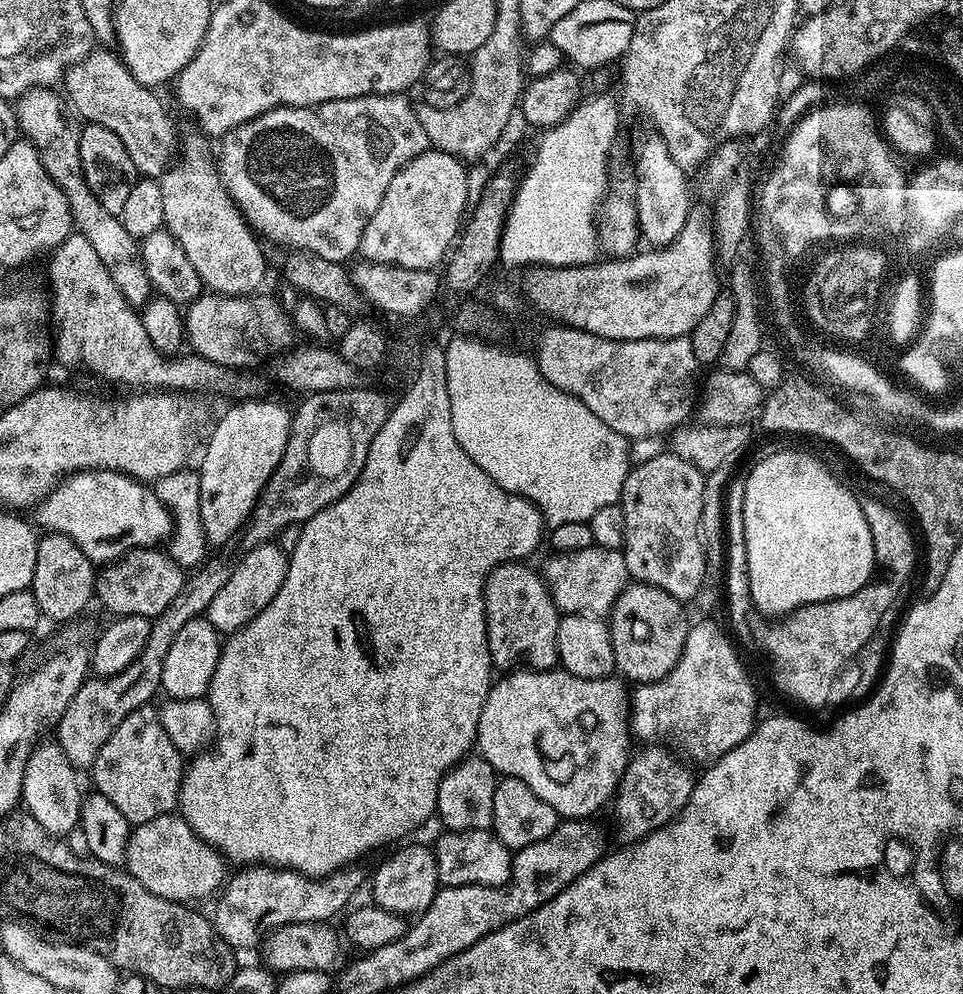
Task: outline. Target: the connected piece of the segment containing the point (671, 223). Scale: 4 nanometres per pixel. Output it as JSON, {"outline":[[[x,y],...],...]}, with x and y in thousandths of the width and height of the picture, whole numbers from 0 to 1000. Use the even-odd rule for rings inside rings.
{"outline":[[[670,129],[658,139],[656,157],[660,175],[660,224],[664,227],[666,240],[674,248],[690,248],[698,245],[700,239],[708,233],[719,203],[714,199],[713,174],[697,159],[692,145],[684,134]]]}

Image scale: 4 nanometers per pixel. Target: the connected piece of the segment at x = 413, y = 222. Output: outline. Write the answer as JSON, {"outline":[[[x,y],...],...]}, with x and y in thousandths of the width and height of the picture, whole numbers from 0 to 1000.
{"outline":[[[452,151],[434,155],[434,159],[430,159],[422,167],[417,167],[417,171],[413,171],[413,175],[409,175],[409,179],[405,179],[405,187],[401,187],[401,195],[397,195],[397,203],[393,203],[393,211],[388,211],[384,223],[380,223],[380,231],[376,231],[373,257],[384,266],[404,266],[426,272],[438,272],[439,270],[449,272],[454,269],[452,266],[460,267],[467,251],[475,244],[476,234],[479,232],[480,222],[483,220],[484,210],[488,205],[488,200],[486,201],[486,173],[482,169],[485,169],[483,162]]]}

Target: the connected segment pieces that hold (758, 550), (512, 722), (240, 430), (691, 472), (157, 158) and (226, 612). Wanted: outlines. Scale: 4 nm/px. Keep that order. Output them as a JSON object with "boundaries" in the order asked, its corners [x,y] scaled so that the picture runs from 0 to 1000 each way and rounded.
{"boundaries":[[[[810,453],[806,457],[789,461],[789,464],[782,469],[781,476],[775,479],[773,489],[774,508],[771,518],[774,521],[775,567],[778,569],[779,598],[782,610],[788,619],[790,616],[793,620],[813,622],[819,616],[827,616],[831,612],[857,608],[860,604],[873,604],[895,594],[895,590],[899,590],[907,582],[906,574],[911,574],[912,568],[908,557],[908,541],[903,541],[903,525],[899,525],[899,517],[895,517],[894,500],[888,499],[881,487],[867,483],[853,465],[837,457]]],[[[541,674],[520,679],[505,698],[505,706],[501,710],[501,718],[496,722],[493,752],[496,754],[497,760],[502,761],[505,767],[509,767],[509,771],[520,782],[533,781],[546,787],[546,791],[550,791],[550,795],[555,795],[555,799],[559,799],[559,803],[563,803],[563,807],[567,807],[577,816],[578,822],[592,825],[618,822],[615,820],[627,808],[628,812],[639,802],[640,795],[644,792],[644,784],[648,781],[650,771],[658,757],[658,752],[656,753],[658,741],[654,735],[654,696],[651,691],[649,693],[648,691],[650,691],[649,685],[644,682],[610,684],[585,674],[570,674],[568,676]]],[[[253,400],[242,410],[237,410],[228,419],[228,424],[220,431],[220,440],[216,443],[216,452],[208,463],[206,474],[210,489],[210,533],[217,548],[233,547],[236,543],[246,542],[247,536],[262,520],[264,509],[276,489],[276,485],[285,477],[289,465],[293,465],[293,457],[297,453],[297,445],[303,428],[303,414],[295,406],[287,402],[270,402],[271,400]]],[[[690,453],[686,459],[669,463],[661,471],[660,468],[653,470],[644,498],[643,508],[650,523],[650,541],[646,554],[653,580],[666,588],[683,590],[683,594],[692,594],[692,598],[707,606],[715,606],[726,598],[727,591],[731,588],[731,578],[735,575],[731,551],[727,548],[727,522],[731,519],[731,483],[732,476],[717,469],[717,465],[698,458],[697,454]]],[[[97,50],[88,60],[81,62],[67,72],[64,89],[71,92],[70,104],[72,106],[75,104],[79,108],[78,116],[84,122],[110,127],[110,131],[115,131],[117,135],[123,135],[123,139],[127,139],[127,147],[131,147],[131,155],[135,155],[135,163],[139,163],[142,174],[146,178],[165,179],[174,172],[185,153],[183,129],[179,126],[179,121],[174,118],[169,103],[162,98],[163,94],[159,90],[144,85],[119,51]]],[[[290,546],[264,547],[256,554],[258,556],[245,568],[240,568],[235,581],[235,590],[231,590],[231,594],[226,594],[226,598],[222,598],[222,606],[218,606],[214,617],[214,623],[229,638],[246,636],[248,632],[255,631],[261,624],[268,622],[268,618],[272,618],[272,614],[276,614],[276,610],[280,610],[285,598],[289,598],[289,594],[293,594],[293,586],[297,586],[300,556],[295,555]]]]}

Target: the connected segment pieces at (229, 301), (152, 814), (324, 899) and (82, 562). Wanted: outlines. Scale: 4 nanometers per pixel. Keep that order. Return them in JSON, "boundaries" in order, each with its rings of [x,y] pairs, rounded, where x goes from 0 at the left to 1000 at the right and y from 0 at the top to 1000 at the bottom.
{"boundaries":[[[[209,296],[205,298],[198,306],[194,307],[191,314],[194,349],[202,357],[242,372],[265,371],[262,370],[265,366],[273,367],[283,356],[300,353],[305,346],[303,343],[305,327],[300,315],[298,313],[295,315],[291,311],[289,303],[274,297]]],[[[150,708],[139,718],[131,718],[127,730],[110,742],[110,751],[102,755],[102,763],[98,763],[93,774],[93,780],[98,788],[99,796],[105,797],[127,819],[131,819],[133,828],[140,831],[147,827],[156,827],[156,823],[164,823],[173,817],[182,818],[187,808],[187,788],[191,785],[192,762],[177,746],[177,738],[168,734],[165,715],[158,708]]],[[[253,871],[236,882],[223,906],[224,919],[219,919],[218,925],[224,940],[243,956],[262,954],[265,950],[267,953],[286,934],[309,928],[331,930],[344,927],[344,922],[352,923],[367,908],[366,900],[377,889],[379,892],[380,877],[378,881],[374,871],[354,873],[351,877],[344,877],[342,881],[331,883],[302,877],[300,873]]],[[[50,535],[40,540],[42,548],[39,549],[39,565],[35,569],[35,581],[31,595],[35,602],[39,602],[43,621],[54,624],[66,624],[62,626],[75,626],[80,623],[79,619],[90,610],[97,607],[100,598],[100,580],[102,578],[101,568],[97,567],[89,557],[85,557],[83,550],[73,541],[69,541],[59,535]]]]}

